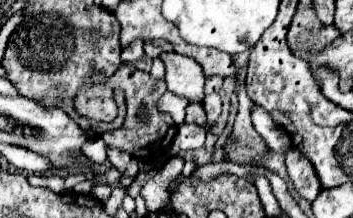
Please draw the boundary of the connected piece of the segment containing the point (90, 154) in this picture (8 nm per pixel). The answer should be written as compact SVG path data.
M101 137L90 140L83 146L83 153L92 161L103 163L107 160L106 144Z

